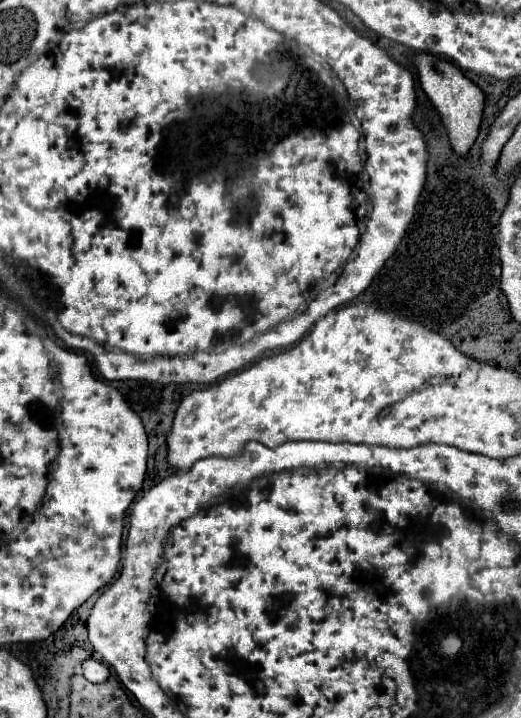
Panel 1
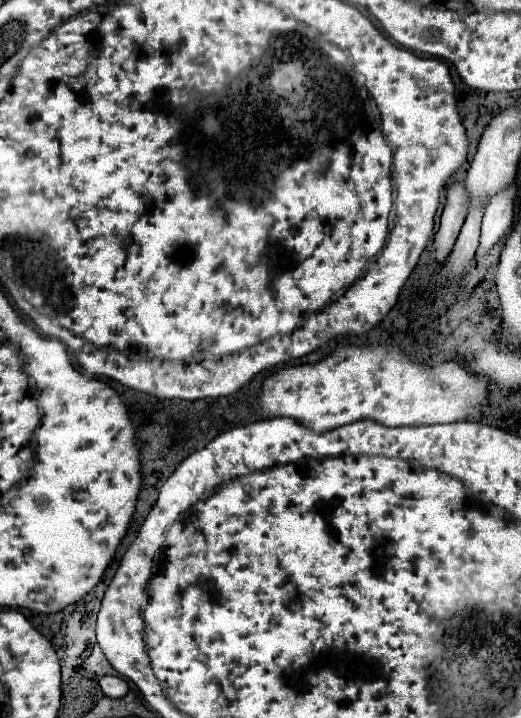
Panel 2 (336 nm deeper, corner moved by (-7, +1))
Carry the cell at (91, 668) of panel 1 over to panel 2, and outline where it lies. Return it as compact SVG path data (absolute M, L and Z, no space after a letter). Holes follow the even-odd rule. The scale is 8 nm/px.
M103 676L103 680L99 680L99 686L105 692L105 696L109 696L109 698L121 698L129 690L127 682L119 676Z

